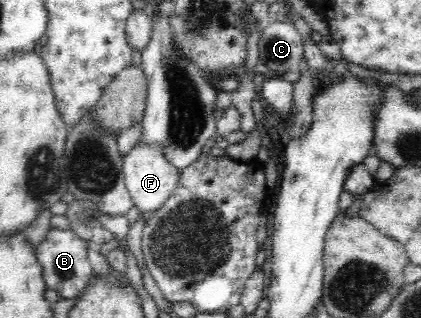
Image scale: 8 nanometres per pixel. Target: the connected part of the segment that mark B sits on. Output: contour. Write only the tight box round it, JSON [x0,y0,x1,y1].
[35,228,95,301]

